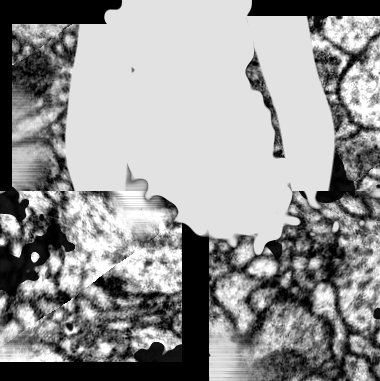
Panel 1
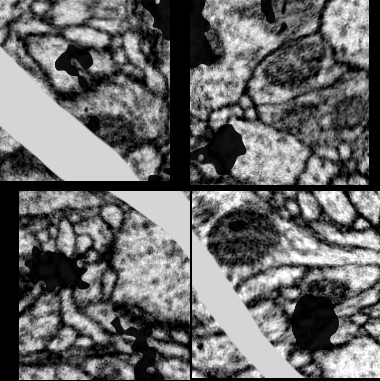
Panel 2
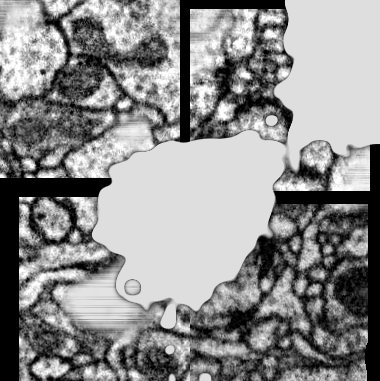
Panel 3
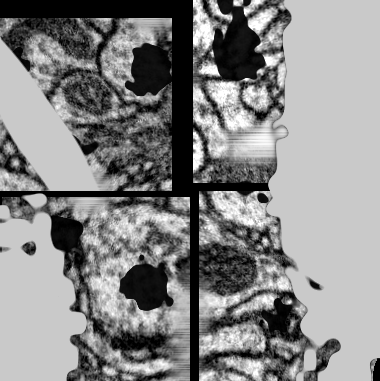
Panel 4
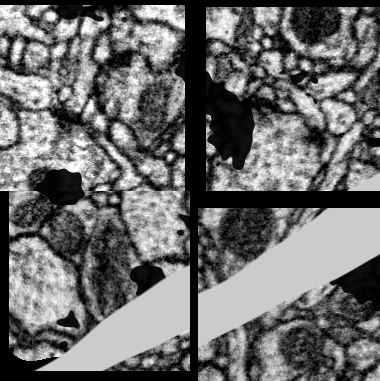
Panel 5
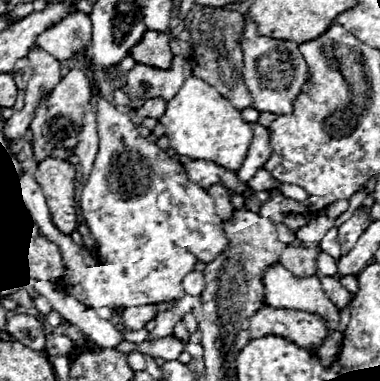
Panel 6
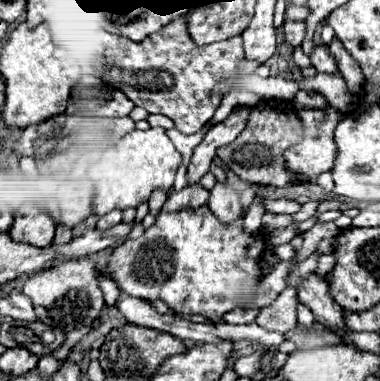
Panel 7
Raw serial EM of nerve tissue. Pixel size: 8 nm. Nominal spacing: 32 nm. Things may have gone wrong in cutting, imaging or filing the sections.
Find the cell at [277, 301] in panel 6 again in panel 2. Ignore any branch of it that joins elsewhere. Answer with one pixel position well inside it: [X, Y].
[48, 51]

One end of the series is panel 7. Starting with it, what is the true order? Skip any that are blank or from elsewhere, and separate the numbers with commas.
7, 5, 3, 1, 2, 4, 6

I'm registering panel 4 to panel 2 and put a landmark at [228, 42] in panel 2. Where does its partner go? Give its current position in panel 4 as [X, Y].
[31, 54]

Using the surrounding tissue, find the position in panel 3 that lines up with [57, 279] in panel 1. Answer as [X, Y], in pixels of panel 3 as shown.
[262, 298]

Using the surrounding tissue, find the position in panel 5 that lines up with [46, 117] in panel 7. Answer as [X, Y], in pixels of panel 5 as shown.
[83, 293]

